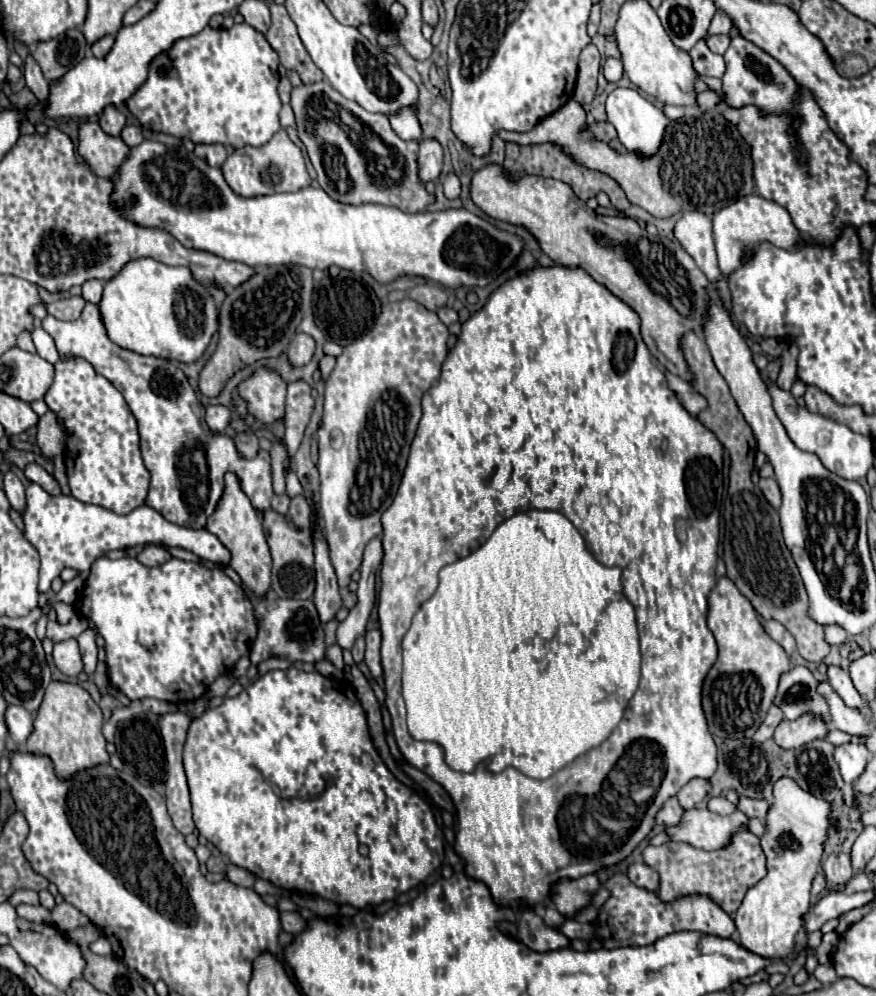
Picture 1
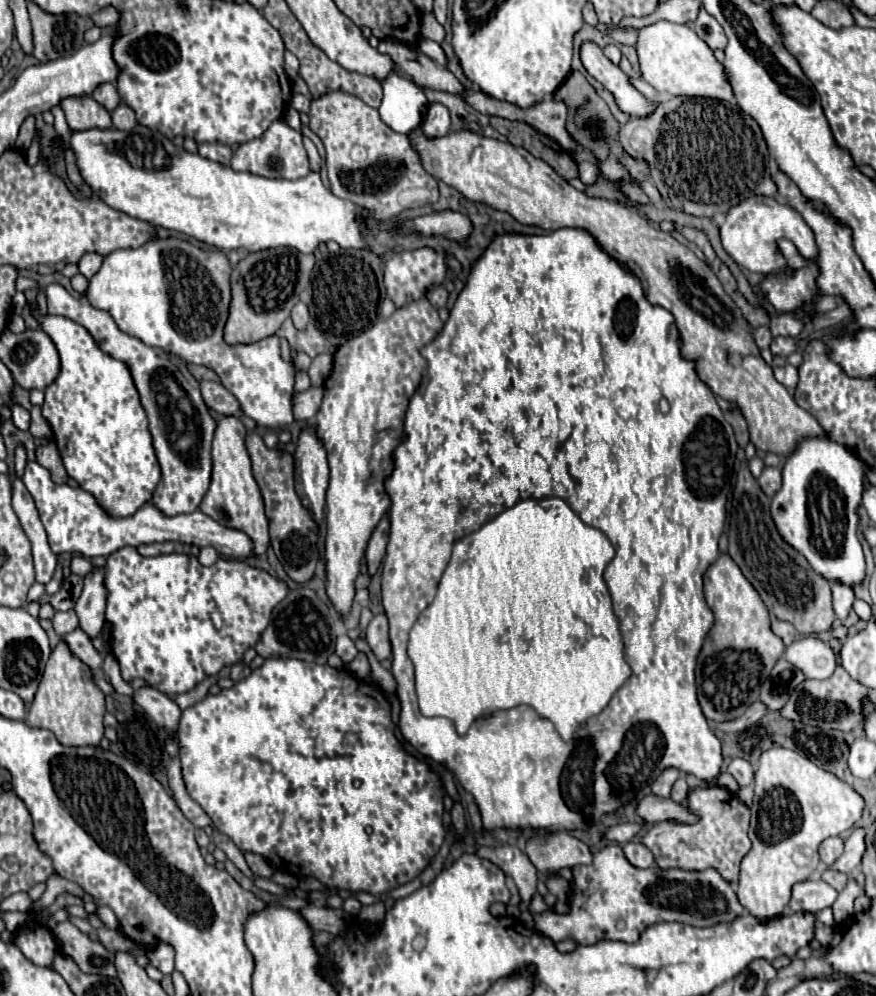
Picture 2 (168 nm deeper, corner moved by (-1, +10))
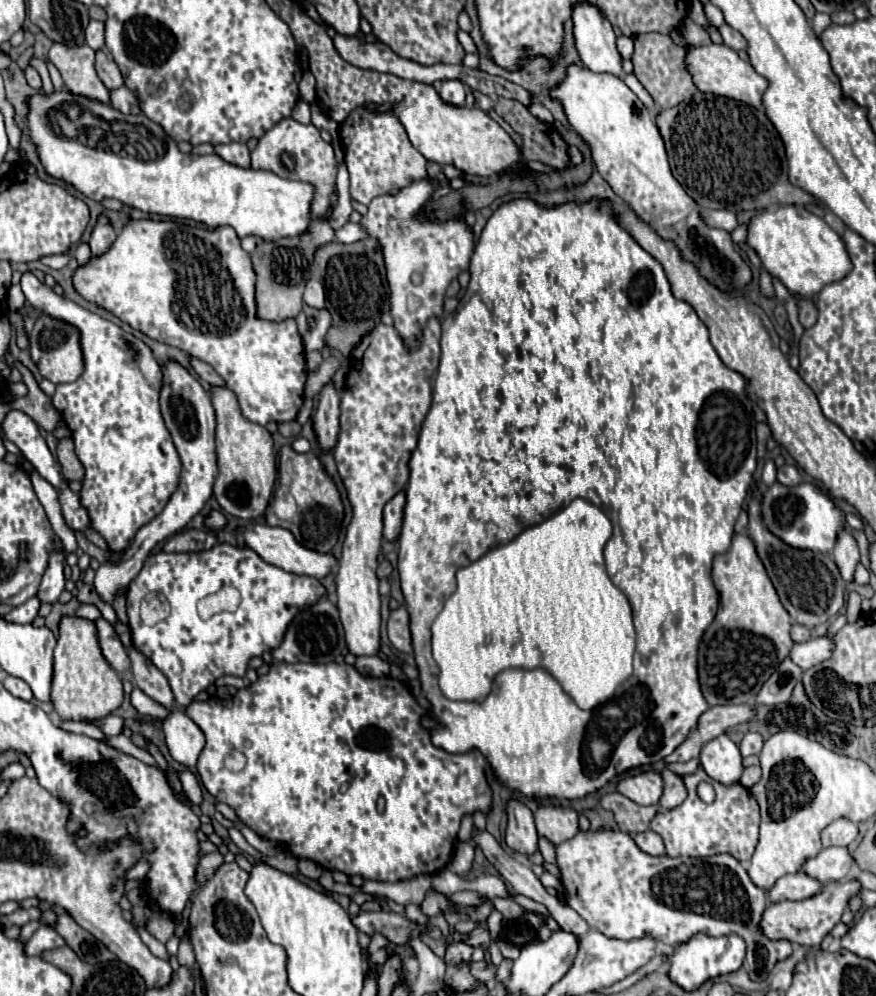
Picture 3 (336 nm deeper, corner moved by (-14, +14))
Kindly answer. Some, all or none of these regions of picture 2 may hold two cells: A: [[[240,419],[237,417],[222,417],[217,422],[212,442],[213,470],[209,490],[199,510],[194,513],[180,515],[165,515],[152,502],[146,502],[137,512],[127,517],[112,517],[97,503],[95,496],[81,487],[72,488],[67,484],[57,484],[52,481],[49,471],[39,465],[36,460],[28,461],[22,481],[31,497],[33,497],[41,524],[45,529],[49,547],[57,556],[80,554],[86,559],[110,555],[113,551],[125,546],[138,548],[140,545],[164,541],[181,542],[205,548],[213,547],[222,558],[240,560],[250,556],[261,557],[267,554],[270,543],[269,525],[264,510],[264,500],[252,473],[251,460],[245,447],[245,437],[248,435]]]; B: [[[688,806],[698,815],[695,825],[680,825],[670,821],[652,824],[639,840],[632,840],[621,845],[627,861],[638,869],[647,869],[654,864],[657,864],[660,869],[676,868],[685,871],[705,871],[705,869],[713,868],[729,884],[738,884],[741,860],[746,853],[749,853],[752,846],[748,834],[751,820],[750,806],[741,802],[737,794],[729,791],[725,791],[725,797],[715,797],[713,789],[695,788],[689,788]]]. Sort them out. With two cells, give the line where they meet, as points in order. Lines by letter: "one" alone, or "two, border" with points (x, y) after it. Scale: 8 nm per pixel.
A: two, border (199, 510), (222, 524), (240, 530), (252, 542), (252, 555)
B: two, border (637, 840), (652, 854), (655, 863)

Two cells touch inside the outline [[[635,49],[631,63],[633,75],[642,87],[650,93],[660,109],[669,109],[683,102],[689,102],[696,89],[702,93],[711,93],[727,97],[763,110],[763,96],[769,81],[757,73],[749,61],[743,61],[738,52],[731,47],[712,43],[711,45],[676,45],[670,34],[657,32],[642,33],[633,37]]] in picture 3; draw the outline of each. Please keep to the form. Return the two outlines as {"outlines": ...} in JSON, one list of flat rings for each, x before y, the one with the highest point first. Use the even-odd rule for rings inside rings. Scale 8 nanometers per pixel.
{"outlines":[[[657,32,642,33,633,37,635,49,632,52,631,63,633,75,637,77,642,87,650,93,660,109,669,109,683,102,689,102,696,93,696,84,685,63,685,55,689,46,676,45,670,34]],[[712,43,711,45,689,46,685,55,685,63,691,73,694,84,702,93,711,93,719,97,727,97,763,110,763,96,769,81,757,73,749,61,743,61,738,52,731,47]]]}

